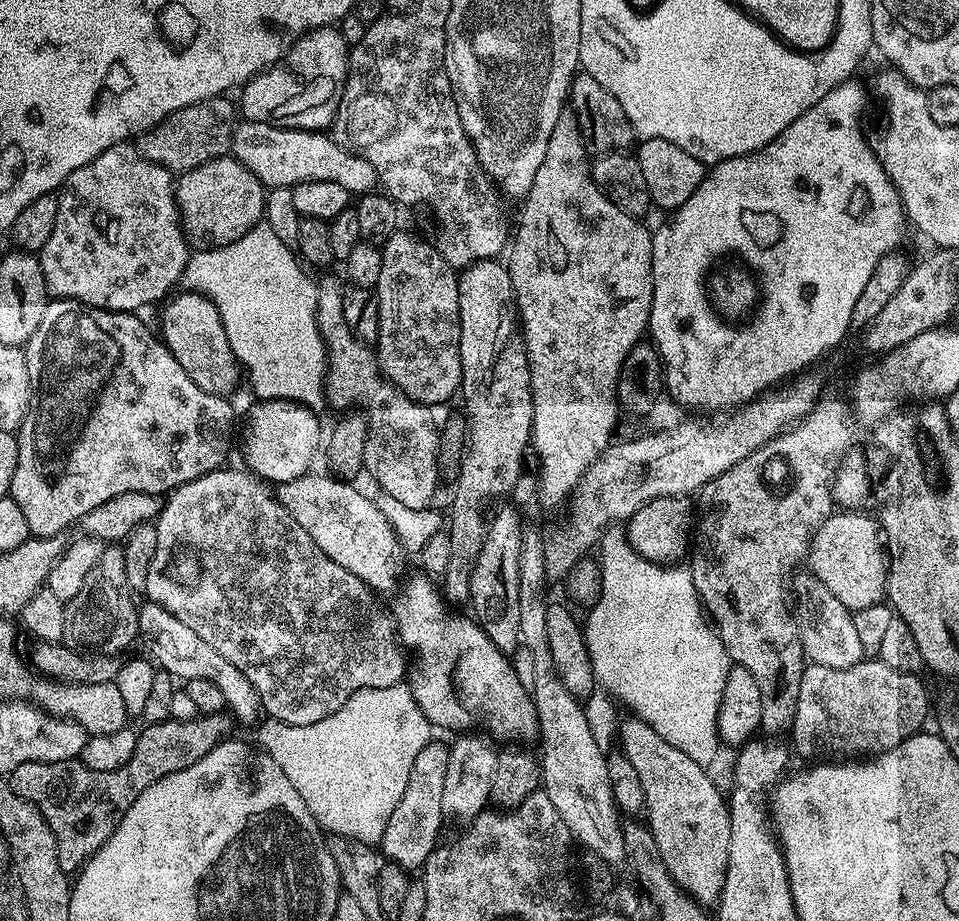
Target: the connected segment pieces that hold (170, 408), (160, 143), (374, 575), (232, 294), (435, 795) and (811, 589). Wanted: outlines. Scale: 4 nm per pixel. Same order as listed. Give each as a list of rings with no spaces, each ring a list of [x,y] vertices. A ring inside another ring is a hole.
[[[63,298],[49,299],[46,314],[42,314],[42,322],[38,322],[38,330],[23,345],[24,357],[28,373],[38,381],[38,399],[31,409],[30,418],[25,420],[18,429],[18,466],[14,470],[10,498],[18,502],[18,510],[26,517],[26,526],[33,537],[58,536],[67,533],[72,523],[83,521],[94,506],[102,502],[110,502],[110,498],[118,498],[127,492],[145,492],[151,496],[171,493],[182,487],[186,482],[196,480],[207,472],[217,471],[220,464],[228,456],[228,447],[232,444],[232,400],[206,394],[202,386],[194,386],[190,382],[190,374],[178,366],[174,354],[164,345],[163,339],[155,331],[152,332],[139,320],[139,315],[130,312],[111,312],[105,308],[91,308],[81,304],[79,300]]]
[[[212,102],[195,104],[170,114],[148,131],[140,133],[134,144],[136,151],[173,174],[189,172],[210,160],[229,155],[232,151],[232,137],[236,135],[238,127],[238,108],[232,103],[225,106],[224,112],[219,112],[216,106]]]
[[[309,472],[298,479],[287,481],[277,485],[274,495],[288,513],[306,531],[306,534],[313,539],[314,544],[331,561],[338,563],[348,573],[354,574],[359,580],[367,584],[376,592],[392,589],[398,578],[398,552],[400,543],[388,520],[382,516],[375,501],[362,494],[358,489],[348,484],[349,481],[329,475],[322,476],[316,472]]]
[[[261,222],[244,231],[237,235],[233,244],[193,251],[182,277],[183,287],[207,296],[214,306],[218,306],[230,350],[236,355],[236,363],[246,373],[246,380],[252,383],[257,401],[291,400],[305,408],[319,410],[326,404],[328,350],[316,321],[317,281],[304,273],[305,265],[298,259],[297,253],[283,238],[274,234],[267,223]]]
[[[429,742],[412,767],[412,773],[406,782],[406,794],[402,794],[402,802],[394,806],[394,814],[390,814],[390,822],[386,822],[386,830],[378,845],[379,851],[402,869],[423,869],[426,858],[430,858],[430,854],[438,846],[439,840],[436,839],[440,836],[440,820],[442,821],[442,786],[446,782],[447,769],[448,748]]]
[[[797,571],[791,577],[790,588],[794,593],[794,611],[800,624],[800,641],[805,657],[814,664],[831,669],[848,669],[865,659],[862,642],[854,630],[852,612],[811,571]],[[796,576],[796,577],[795,577]]]

